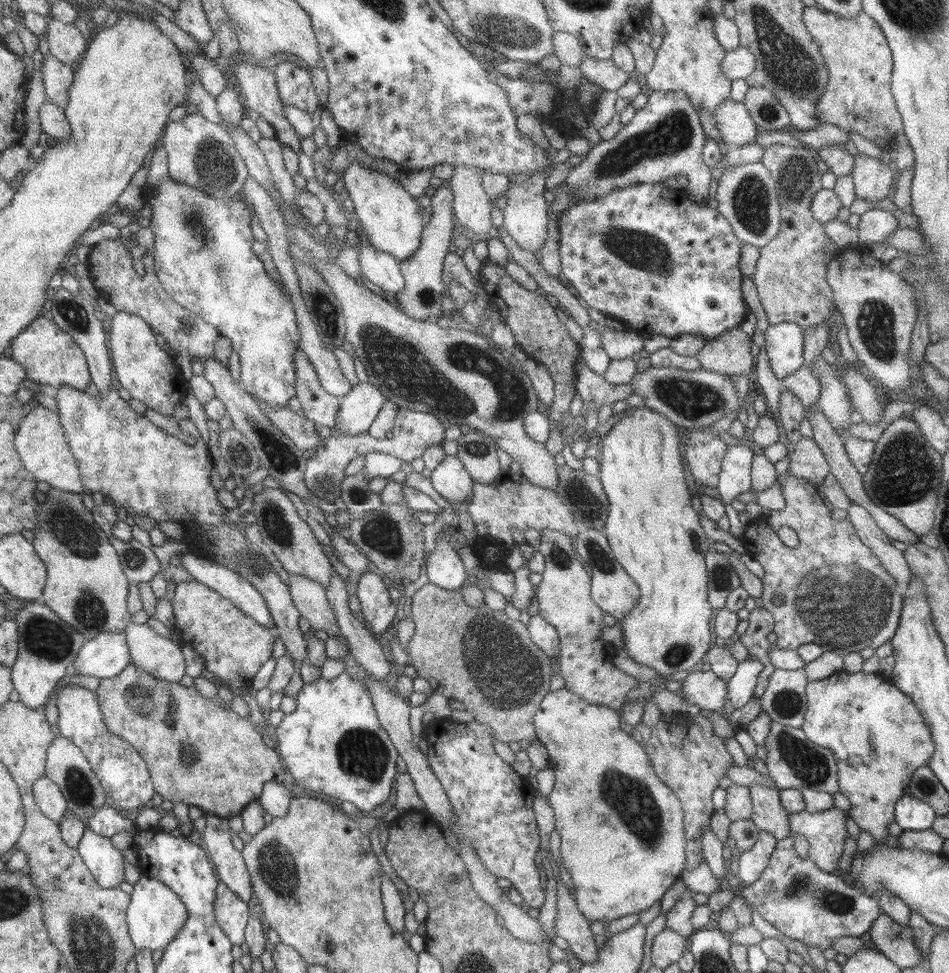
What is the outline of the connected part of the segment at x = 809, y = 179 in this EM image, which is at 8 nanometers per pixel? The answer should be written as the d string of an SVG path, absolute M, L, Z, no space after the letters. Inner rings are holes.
M774 144L764 148L761 162L771 172L779 190L779 203L781 206L781 223L779 234L766 246L760 248L759 259L752 280L756 285L760 302L767 314L769 324L781 322L794 322L802 329L816 326L826 320L832 320L834 293L827 283L827 264L832 257L843 247L834 243L825 234L825 225L818 222L811 213L811 204L814 195L822 188L822 174L818 171L817 162L821 160L819 151L808 146L792 147Z

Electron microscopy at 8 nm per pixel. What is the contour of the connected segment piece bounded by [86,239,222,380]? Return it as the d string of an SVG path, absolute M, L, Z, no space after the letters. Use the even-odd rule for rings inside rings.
M108 239L98 242L92 246L87 258L87 269L89 278L100 295L108 300L117 311L134 313L141 316L154 332L166 339L172 352L176 352L175 363L179 366L180 372L187 380L193 377L191 358L198 358L204 361L209 356L214 356L214 344L219 338L219 330L195 312L186 310L178 304L163 287L155 273L155 260L148 252L142 257L144 270L143 276L138 275L132 267L132 258L128 249L124 247L121 239Z

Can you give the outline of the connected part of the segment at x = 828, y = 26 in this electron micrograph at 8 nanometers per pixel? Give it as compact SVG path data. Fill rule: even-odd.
M805 6L803 10L803 22L812 38L818 43L820 52L824 57L825 67L829 72L826 92L820 96L817 103L819 122L835 124L846 134L854 131L869 141L881 138L881 140L887 140L889 144L894 145L897 136L903 132L903 120L891 92L892 53L878 24L863 11L860 11L854 18L844 18L810 6Z

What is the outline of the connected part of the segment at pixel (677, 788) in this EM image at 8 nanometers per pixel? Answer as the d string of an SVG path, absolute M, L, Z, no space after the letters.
M700 713L694 718L662 714L654 727L641 722L629 728L629 731L649 756L656 776L680 799L684 812L687 856L687 866L684 869L693 869L705 860L701 836L706 829L710 829L710 818L715 812L712 794L719 787L719 780L727 776L729 766L734 764L732 755L726 750L724 738L713 735L712 723Z

